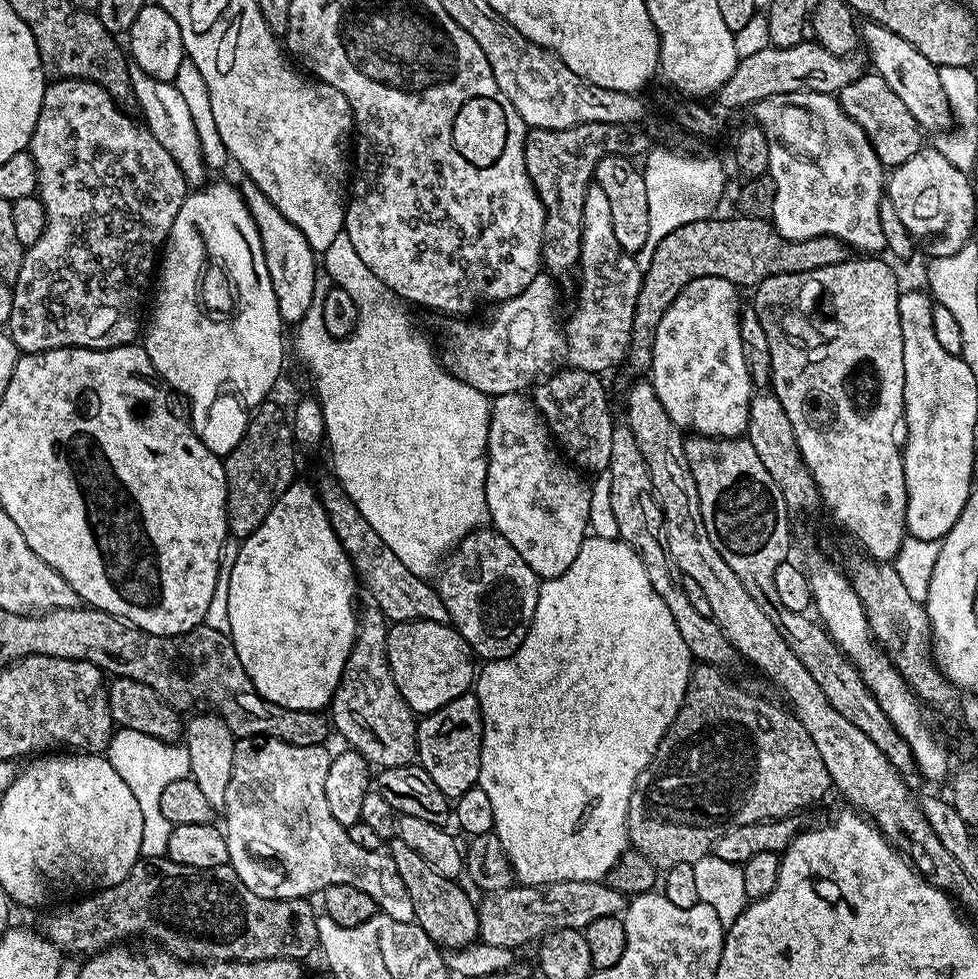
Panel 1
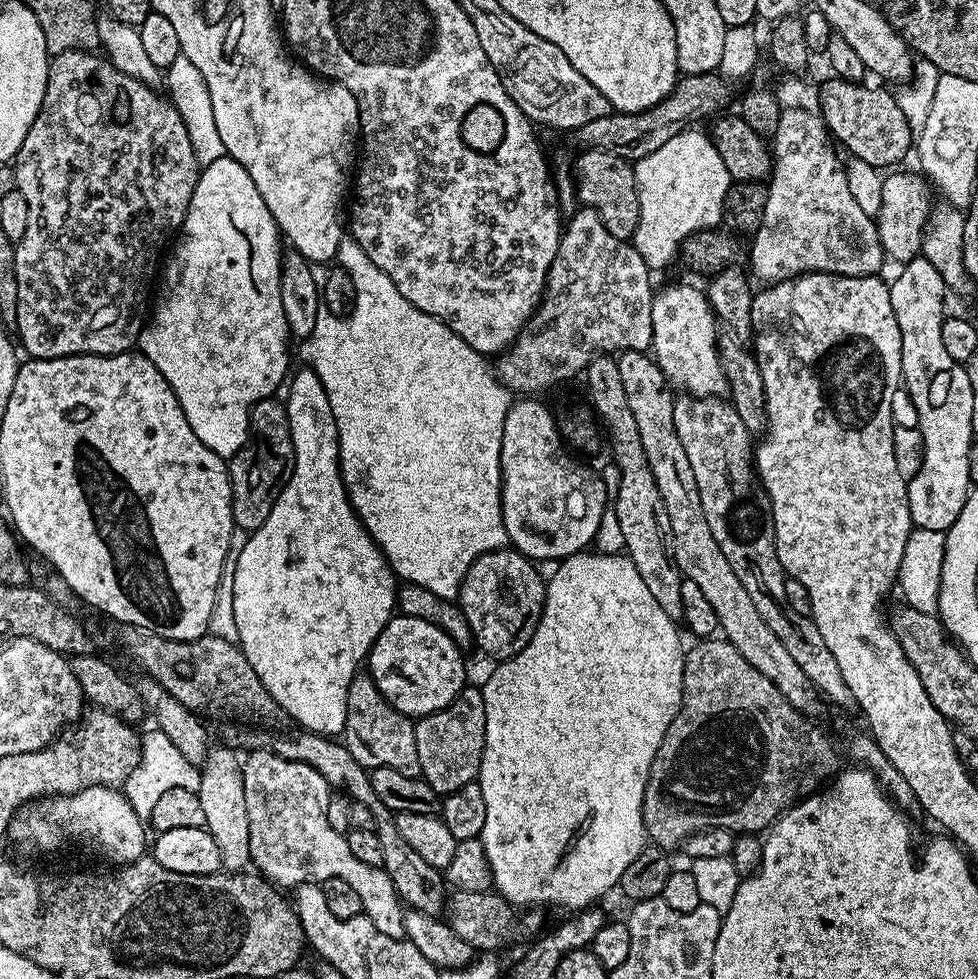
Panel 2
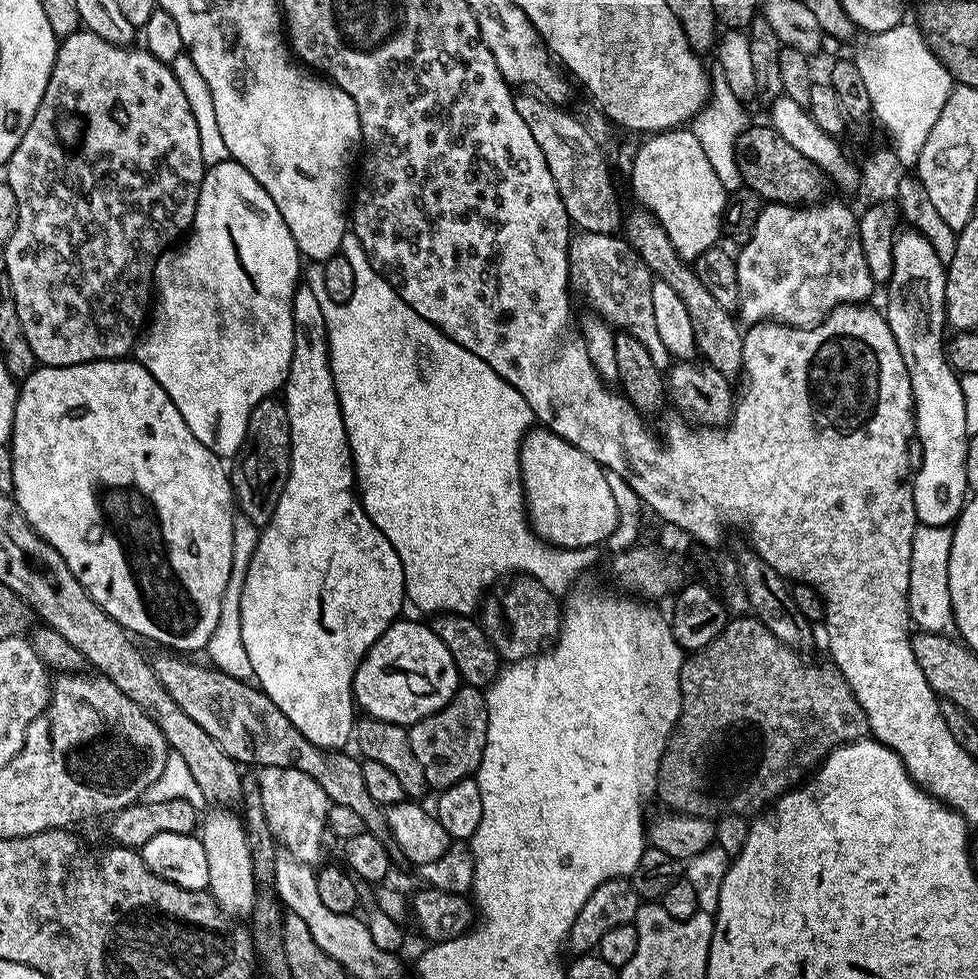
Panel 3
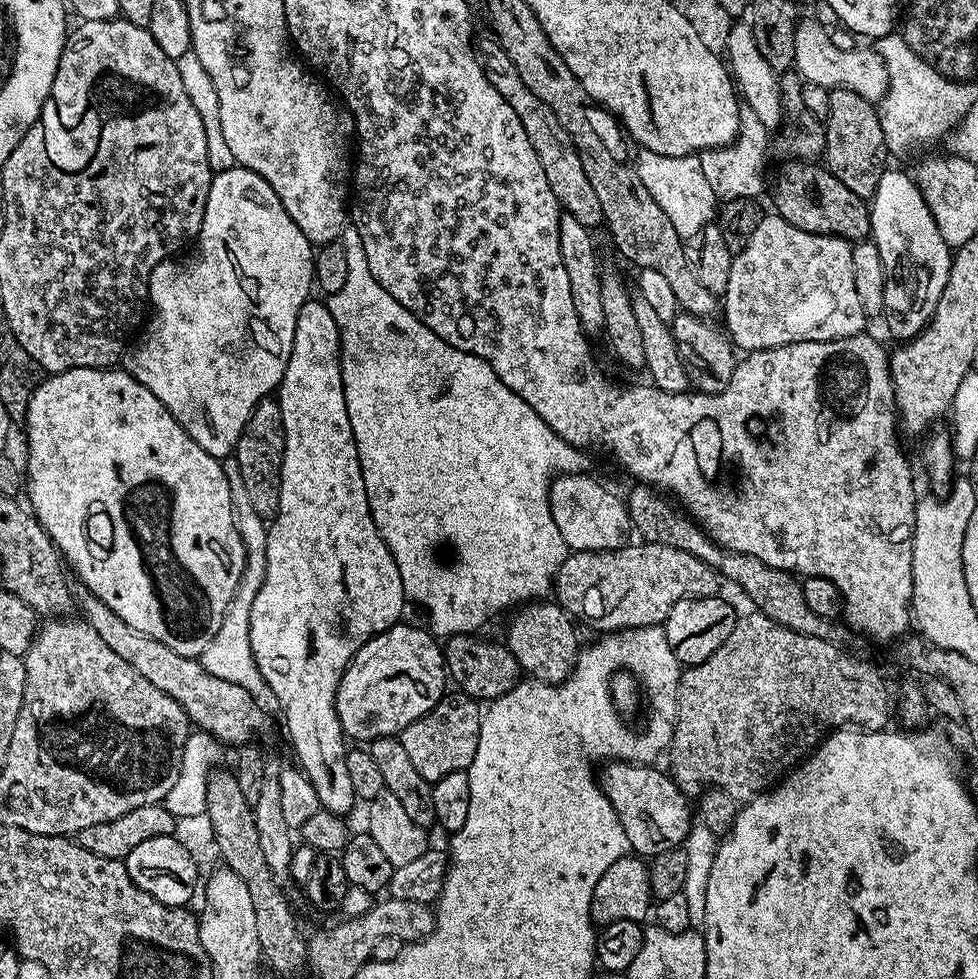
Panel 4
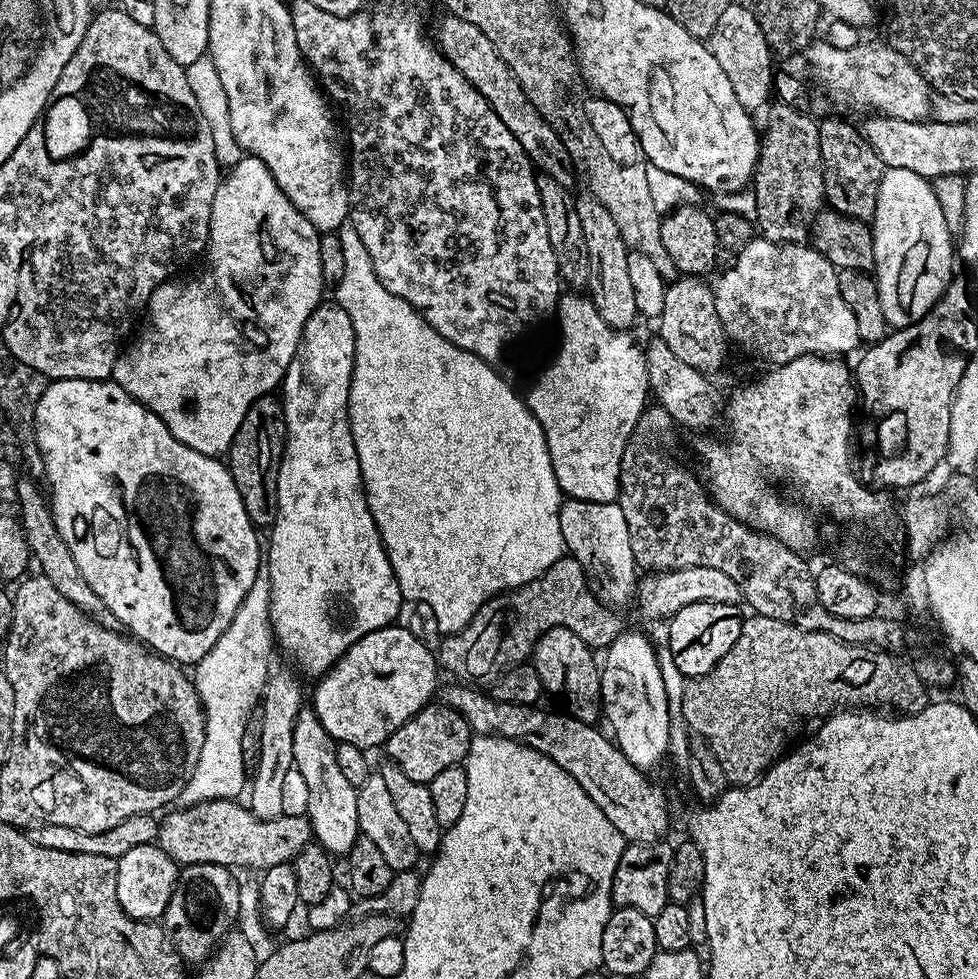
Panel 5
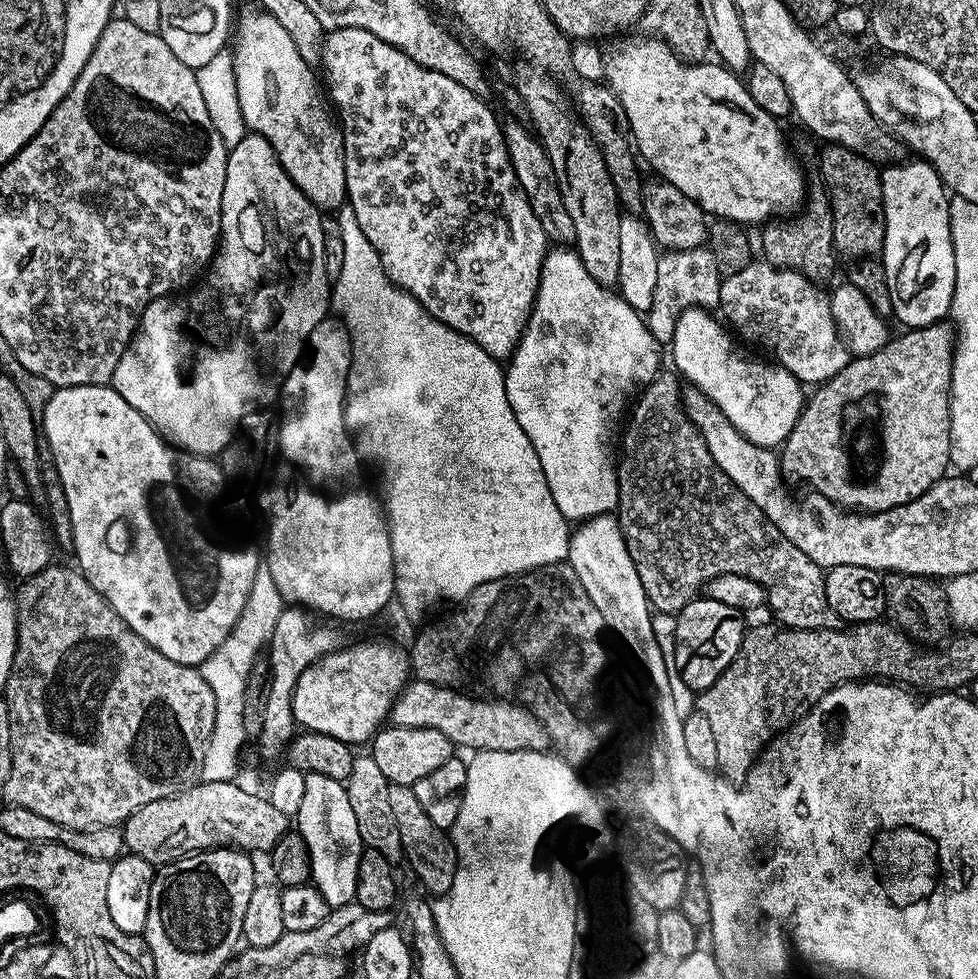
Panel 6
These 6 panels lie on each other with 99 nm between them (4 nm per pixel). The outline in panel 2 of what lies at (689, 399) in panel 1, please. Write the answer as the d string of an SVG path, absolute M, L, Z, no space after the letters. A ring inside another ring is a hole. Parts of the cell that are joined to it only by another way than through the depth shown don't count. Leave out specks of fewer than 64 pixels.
M684 284L677 292L655 293L652 302L652 347L651 355L656 365L664 371L673 389L690 396L714 396L723 397L728 390L726 374L722 370L720 361L720 349L718 347L718 321L708 304L708 297L703 291L700 292L692 284Z

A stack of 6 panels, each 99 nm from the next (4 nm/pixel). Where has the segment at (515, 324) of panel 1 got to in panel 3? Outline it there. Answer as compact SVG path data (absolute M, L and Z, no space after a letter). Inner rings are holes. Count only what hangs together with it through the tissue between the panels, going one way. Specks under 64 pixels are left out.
M577 231L568 241L568 279L571 287L588 299L591 311L613 329L629 332L646 346L650 358L654 358L654 366L661 370L669 367L670 357L666 346L662 346L654 319L654 277L627 240L616 234Z

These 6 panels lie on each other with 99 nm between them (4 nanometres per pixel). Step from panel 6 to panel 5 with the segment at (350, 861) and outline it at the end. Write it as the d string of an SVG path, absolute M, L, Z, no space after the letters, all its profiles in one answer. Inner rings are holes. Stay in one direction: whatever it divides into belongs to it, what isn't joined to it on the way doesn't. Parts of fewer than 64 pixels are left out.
M311 710L301 711L294 726L294 766L302 774L310 793L308 803L308 823L312 826L315 843L333 857L343 857L352 849L357 836L361 835L358 822L358 789L338 770L336 757L337 741L318 722L316 713Z

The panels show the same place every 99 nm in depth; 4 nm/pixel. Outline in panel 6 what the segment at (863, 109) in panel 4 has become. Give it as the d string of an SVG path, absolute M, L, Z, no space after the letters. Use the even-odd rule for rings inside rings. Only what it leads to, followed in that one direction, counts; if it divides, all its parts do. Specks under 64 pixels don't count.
M829 143L820 152L820 176L824 191L832 207L834 222L834 246L841 257L849 256L855 262L876 258L884 251L884 199L882 198L881 169L869 157Z

